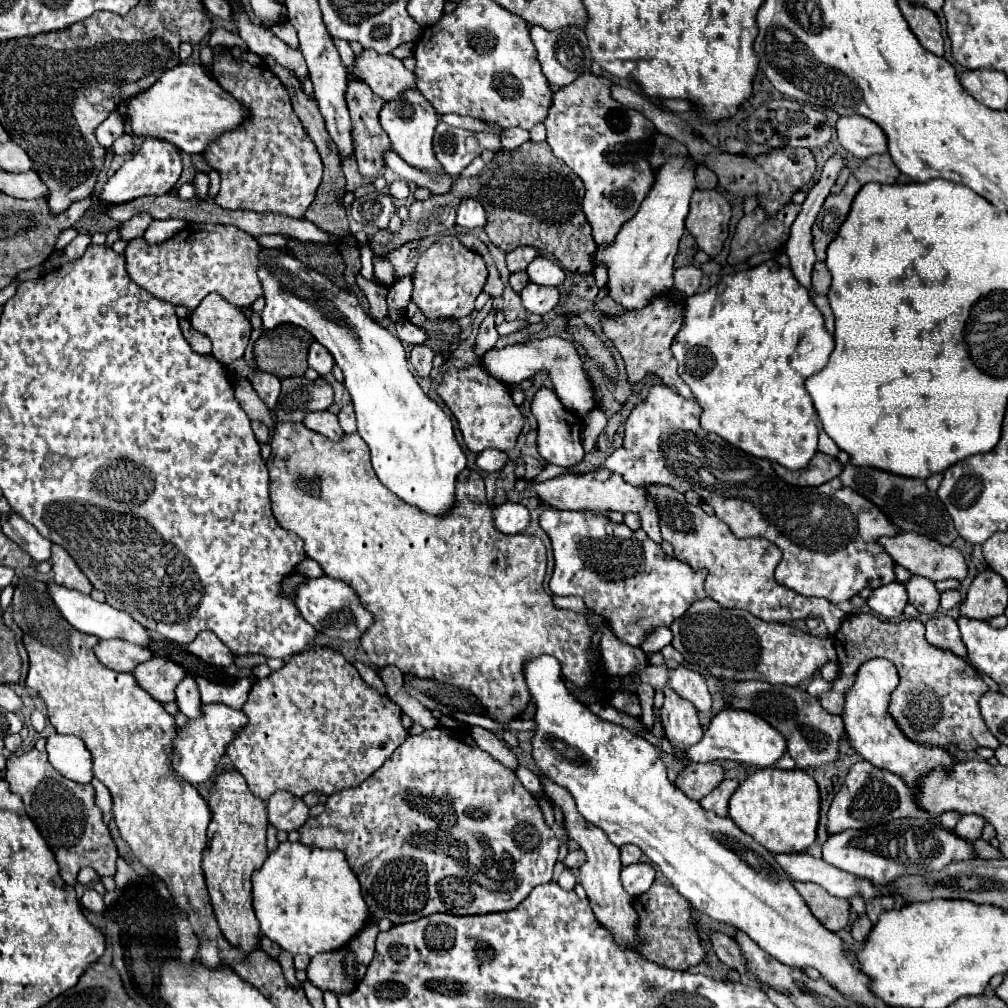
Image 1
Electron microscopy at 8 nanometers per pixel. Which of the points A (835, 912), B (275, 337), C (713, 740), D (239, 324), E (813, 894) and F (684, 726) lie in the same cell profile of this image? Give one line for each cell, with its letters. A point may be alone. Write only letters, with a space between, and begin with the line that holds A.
A E
B
C
D
F

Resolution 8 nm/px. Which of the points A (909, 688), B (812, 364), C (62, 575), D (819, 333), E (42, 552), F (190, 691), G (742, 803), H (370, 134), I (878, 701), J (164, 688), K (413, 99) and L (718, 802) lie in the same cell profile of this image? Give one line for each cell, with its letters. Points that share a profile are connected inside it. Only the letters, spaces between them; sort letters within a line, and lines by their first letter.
A
B D
C
E
F
G
H
I
J
K
L

